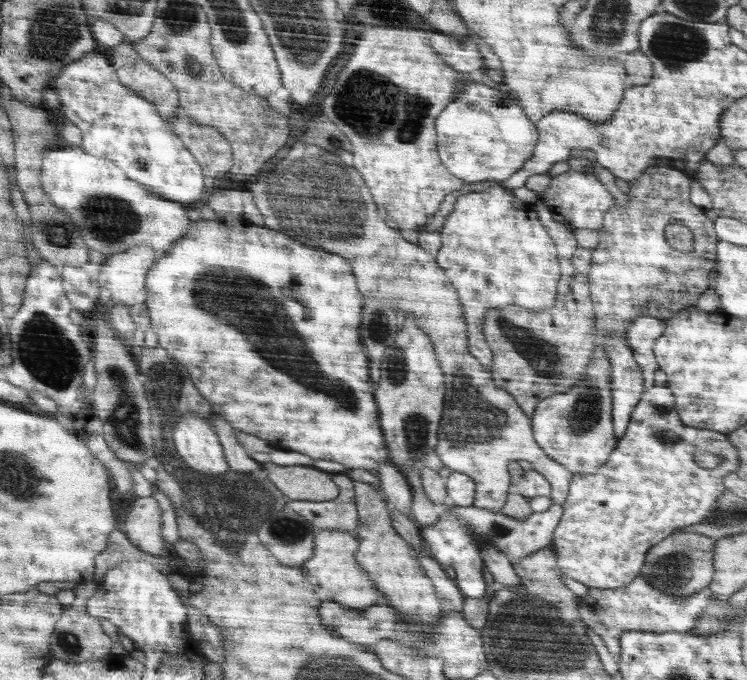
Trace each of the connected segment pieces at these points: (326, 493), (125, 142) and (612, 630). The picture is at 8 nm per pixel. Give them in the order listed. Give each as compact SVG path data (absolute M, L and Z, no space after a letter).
M272 462L264 464L264 468L288 500L328 501L338 496L338 486L325 471L308 466L276 466Z
M88 52L83 58L79 58L78 62L69 64L55 78L53 86L62 102L61 111L82 130L80 148L86 148L86 152L94 152L94 156L102 156L106 160L114 160L114 164L118 166L124 166L126 176L138 180L140 184L146 184L150 192L158 196L166 197L168 200L179 200L182 204L202 198L204 176L197 160L182 146L182 140L176 134L166 130L166 122L161 115L158 116L156 107L122 84L120 78L116 78L117 72L114 72L115 68L112 68L112 65L106 55Z
M641 574L626 587L618 589L590 589L583 597L578 598L579 615L589 629L602 637L607 649L617 659L620 656L619 643L623 632L689 632L694 628L698 617L705 612L711 598L719 597L709 587L687 597L675 597L670 593L659 591L646 582Z

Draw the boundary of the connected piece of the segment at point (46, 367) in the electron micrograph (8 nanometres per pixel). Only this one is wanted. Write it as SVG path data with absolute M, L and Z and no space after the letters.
M46 260L46 264L38 266L27 284L28 288L25 292L24 305L18 312L18 315L12 320L11 336L14 342L14 366L10 368L1 368L4 375L3 378L12 382L14 385L22 388L36 390L40 393L52 398L59 406L63 407L68 413L77 413L85 407L85 398L80 396L81 388L85 383L85 366L92 358L92 352L82 338L87 325L74 324L70 320L72 314L72 302L68 298L68 291L71 289L68 282L63 277L61 268L55 264L50 264Z

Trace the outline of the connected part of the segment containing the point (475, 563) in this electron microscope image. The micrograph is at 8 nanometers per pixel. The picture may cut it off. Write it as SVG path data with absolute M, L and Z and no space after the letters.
M552 501L548 510L533 512L526 520L506 516L504 512L494 512L478 508L476 504L467 507L448 505L440 520L433 524L420 527L425 550L442 566L452 567L456 572L456 583L459 590L468 601L477 601L486 592L484 582L484 557L481 556L480 543L490 541L496 545L511 560L521 561L526 557L550 546L553 541L552 532L556 531L561 516L564 514L563 505Z

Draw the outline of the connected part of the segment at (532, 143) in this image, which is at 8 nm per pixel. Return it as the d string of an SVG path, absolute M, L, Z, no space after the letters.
M461 82L457 96L436 120L438 154L441 163L466 183L488 180L502 183L535 154L539 142L536 127L513 95L484 83Z

